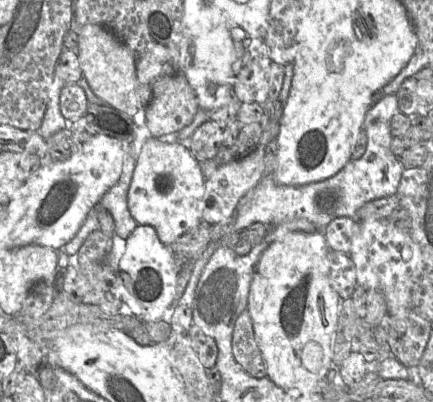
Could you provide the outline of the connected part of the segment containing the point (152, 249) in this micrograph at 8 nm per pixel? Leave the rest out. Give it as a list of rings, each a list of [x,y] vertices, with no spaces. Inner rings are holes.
[[[138,224],[126,240],[126,249],[118,265],[117,288],[122,301],[142,321],[165,320],[170,323],[175,309],[171,305],[176,294],[177,276],[168,246],[159,240],[152,226]]]

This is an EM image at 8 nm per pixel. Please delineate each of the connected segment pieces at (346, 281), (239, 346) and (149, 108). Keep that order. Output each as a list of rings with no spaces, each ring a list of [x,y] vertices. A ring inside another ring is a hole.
[[[329,249],[329,281],[341,300],[351,297],[357,284],[355,266],[348,254]]]
[[[248,310],[242,312],[235,322],[232,351],[237,363],[252,377],[267,375],[266,365],[255,339],[253,323]]]
[[[181,72],[160,78],[143,111],[144,125],[151,137],[160,138],[189,125],[199,110],[196,95]]]

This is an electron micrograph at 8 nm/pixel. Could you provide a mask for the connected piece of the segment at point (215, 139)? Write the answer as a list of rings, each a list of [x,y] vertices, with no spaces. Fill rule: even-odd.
[[[211,120],[204,122],[193,132],[189,140],[189,150],[198,162],[216,157],[222,147],[223,132],[224,130]]]

